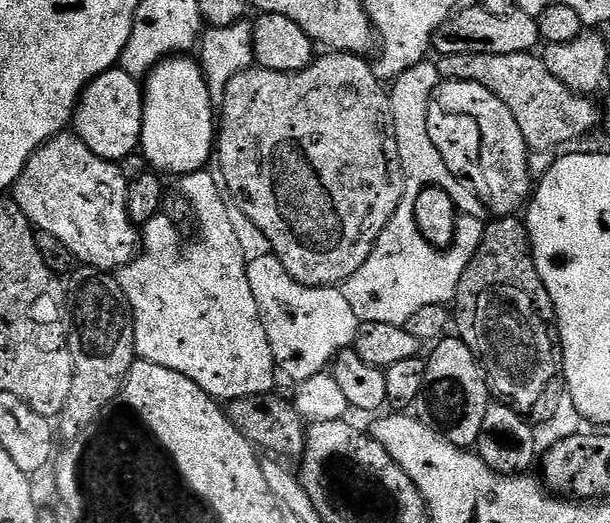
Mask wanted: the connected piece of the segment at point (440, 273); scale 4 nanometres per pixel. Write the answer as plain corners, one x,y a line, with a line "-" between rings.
402,199
392,221
388,221
384,233
380,233
368,261
341,284
340,290
348,297
352,313
356,313
362,323
405,327
426,305
453,304
460,281
480,245
483,230
483,220
463,218
458,225
460,241
445,249
433,247
416,225
415,199

